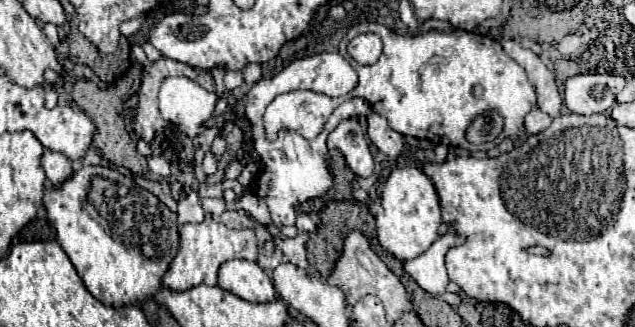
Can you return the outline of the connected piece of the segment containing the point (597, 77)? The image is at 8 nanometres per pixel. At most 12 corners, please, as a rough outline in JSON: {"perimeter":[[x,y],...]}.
{"perimeter":[[609,74],[565,82],[565,106],[603,114],[615,102]]}

